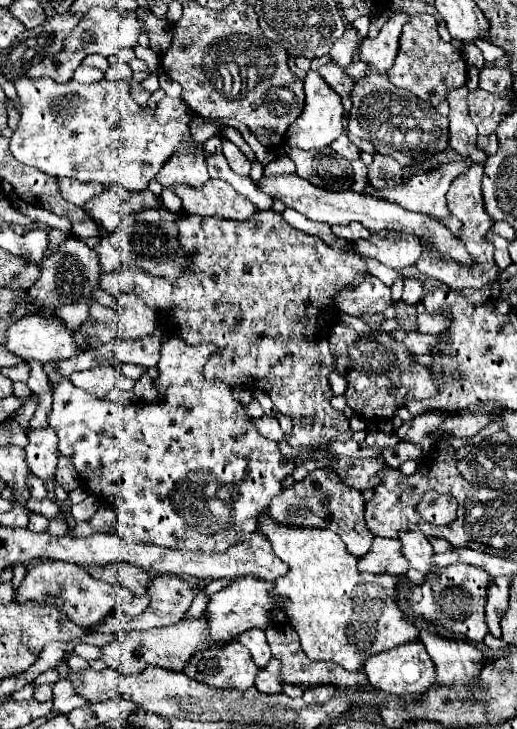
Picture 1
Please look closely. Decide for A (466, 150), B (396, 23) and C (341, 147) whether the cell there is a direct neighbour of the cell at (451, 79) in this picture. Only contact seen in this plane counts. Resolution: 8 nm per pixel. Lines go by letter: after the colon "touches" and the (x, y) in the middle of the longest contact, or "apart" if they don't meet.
A: touches (453, 89)
B: touches (398, 46)
C: apart

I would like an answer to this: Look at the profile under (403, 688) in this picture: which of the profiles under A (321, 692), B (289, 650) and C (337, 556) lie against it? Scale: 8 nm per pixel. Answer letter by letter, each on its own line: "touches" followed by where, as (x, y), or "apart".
A: apart
B: touches (367, 677)
C: touches (386, 649)

